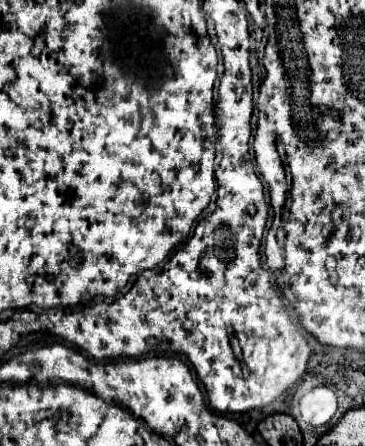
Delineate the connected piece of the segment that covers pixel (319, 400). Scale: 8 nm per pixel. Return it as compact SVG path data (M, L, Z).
M319 385L319 387L313 387L311 391L307 391L301 397L299 407L301 407L303 421L319 427L319 425L329 423L329 419L335 415L337 397L335 397L333 389L325 387L325 385Z

